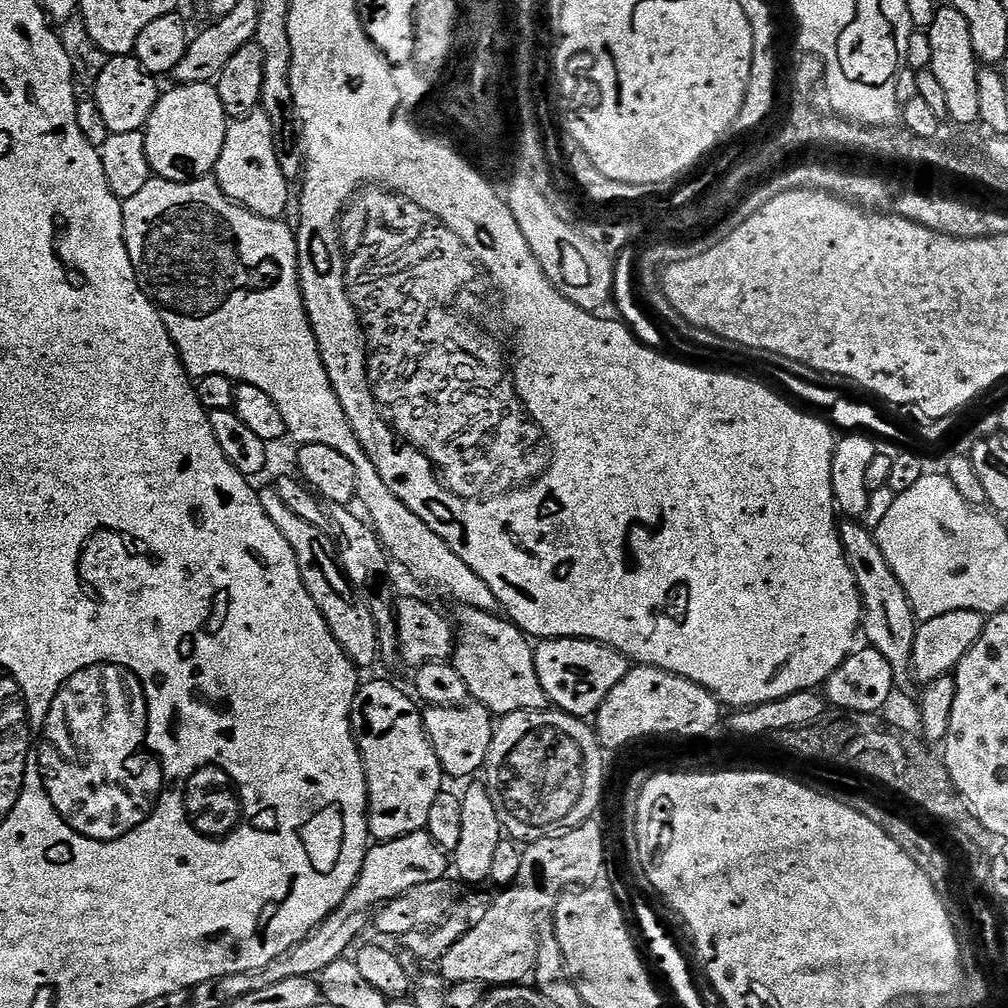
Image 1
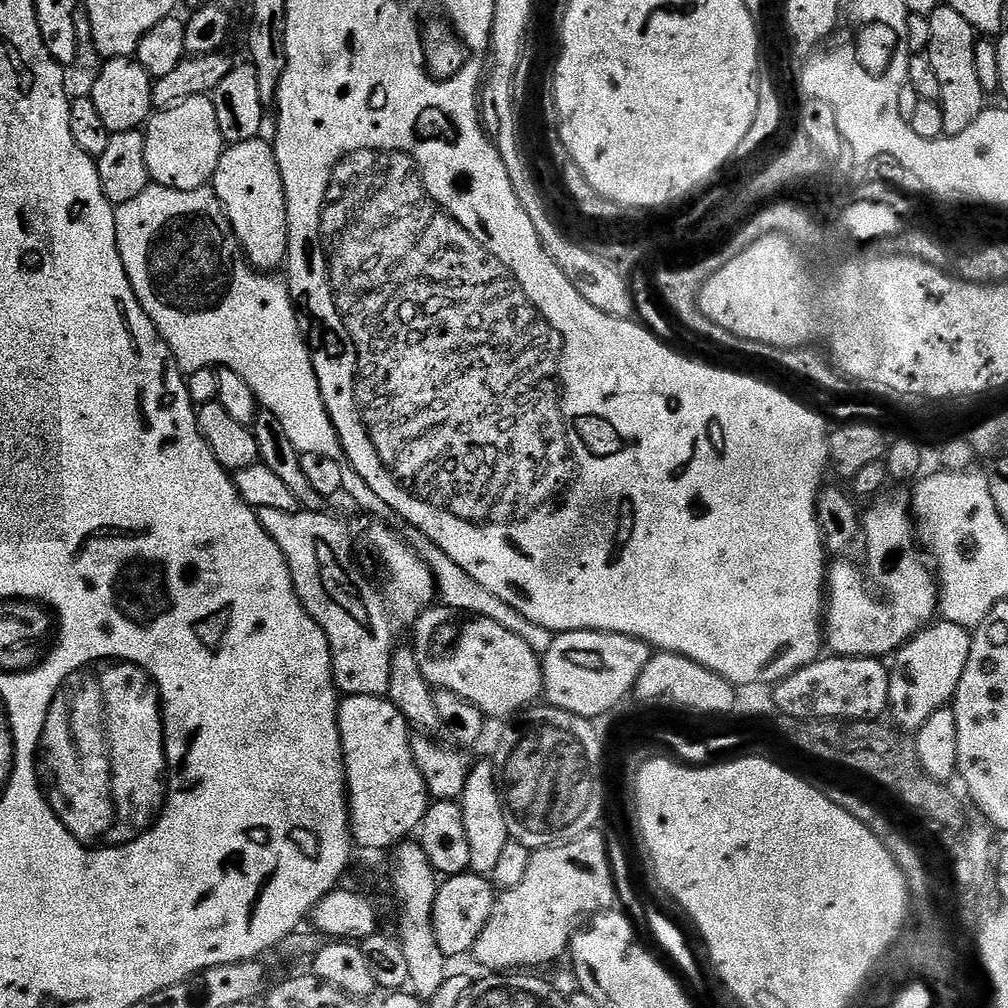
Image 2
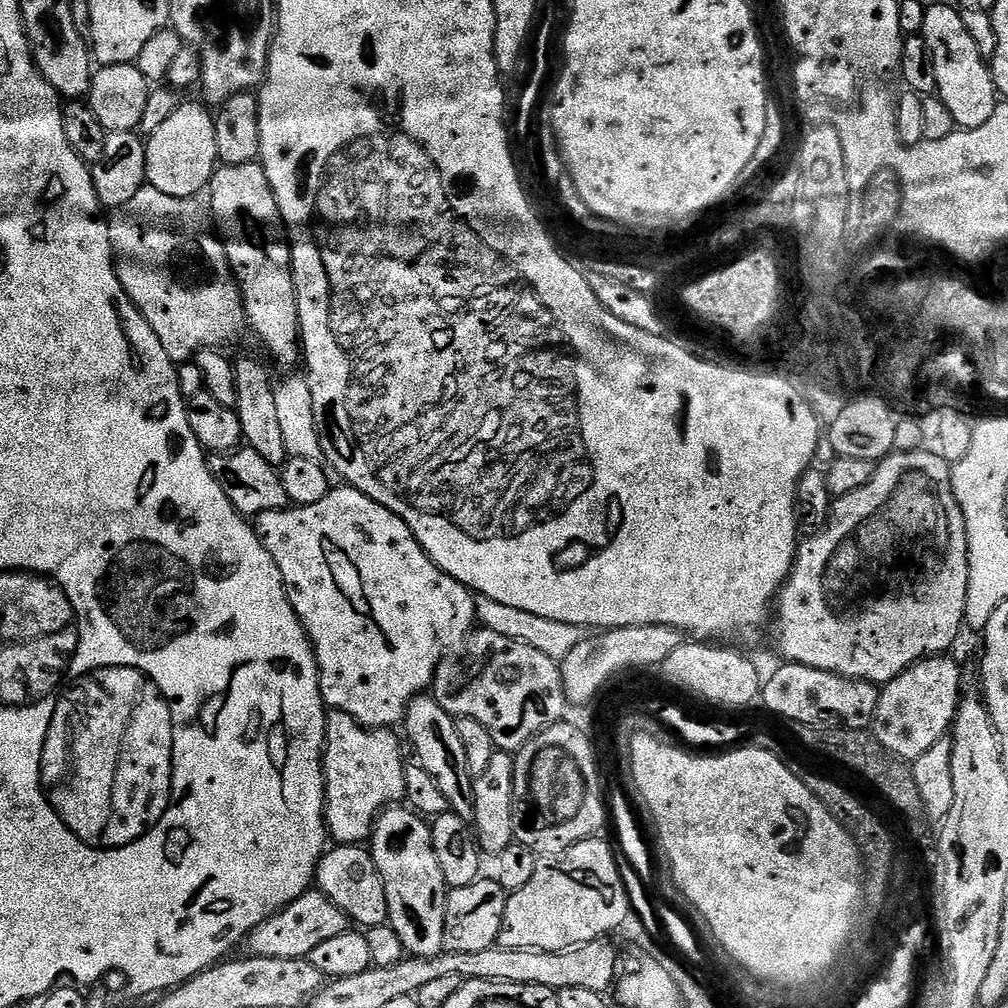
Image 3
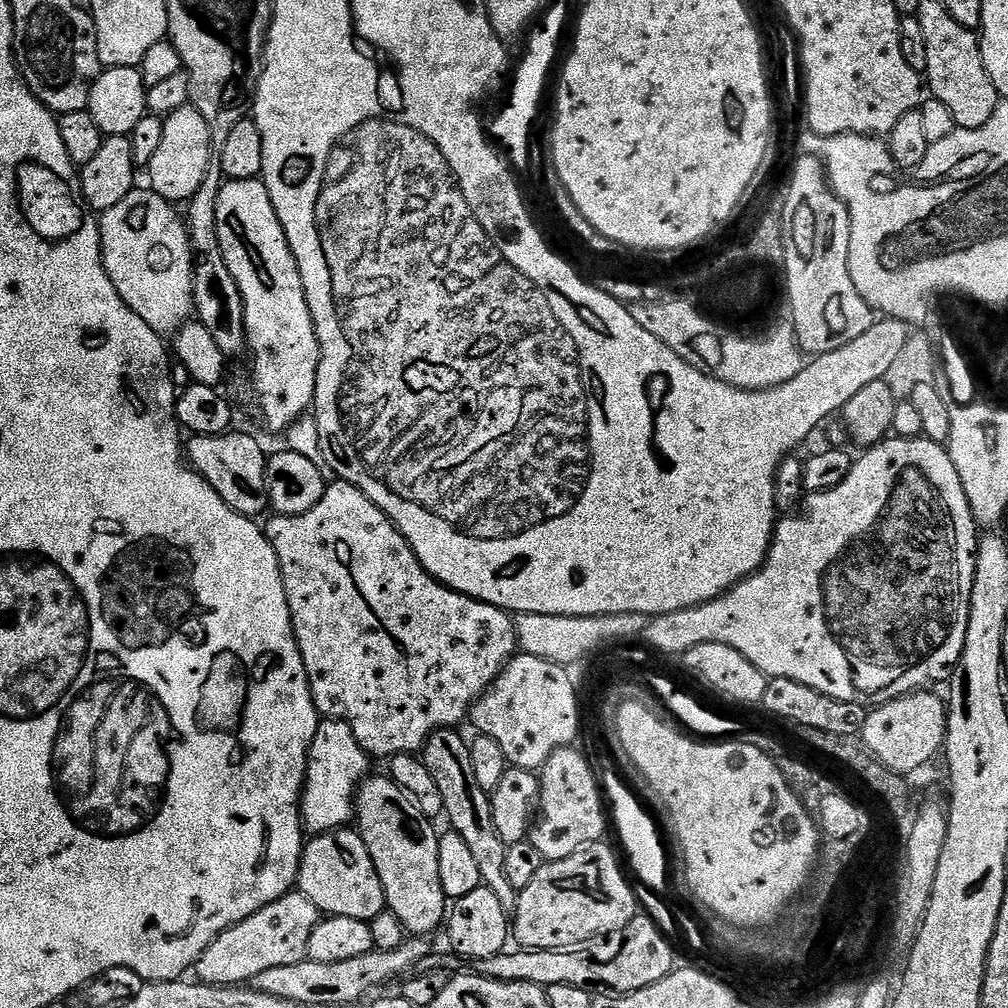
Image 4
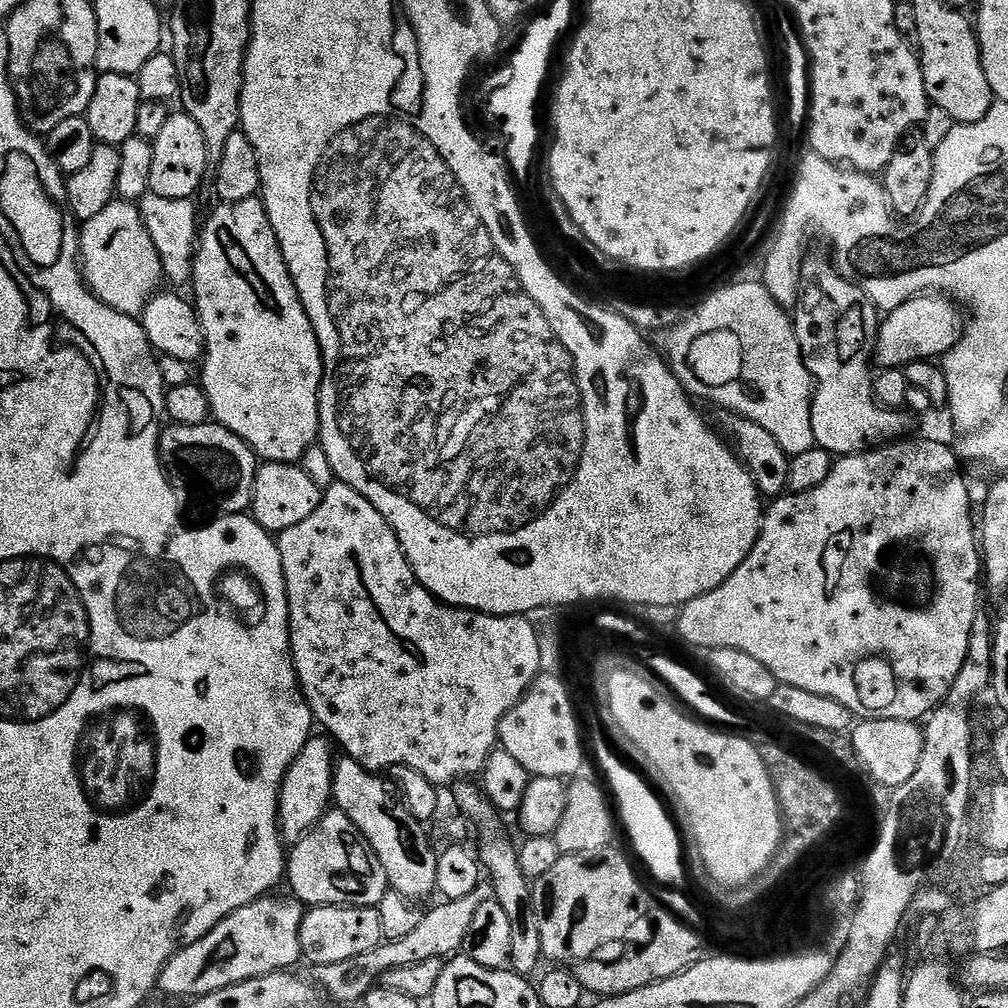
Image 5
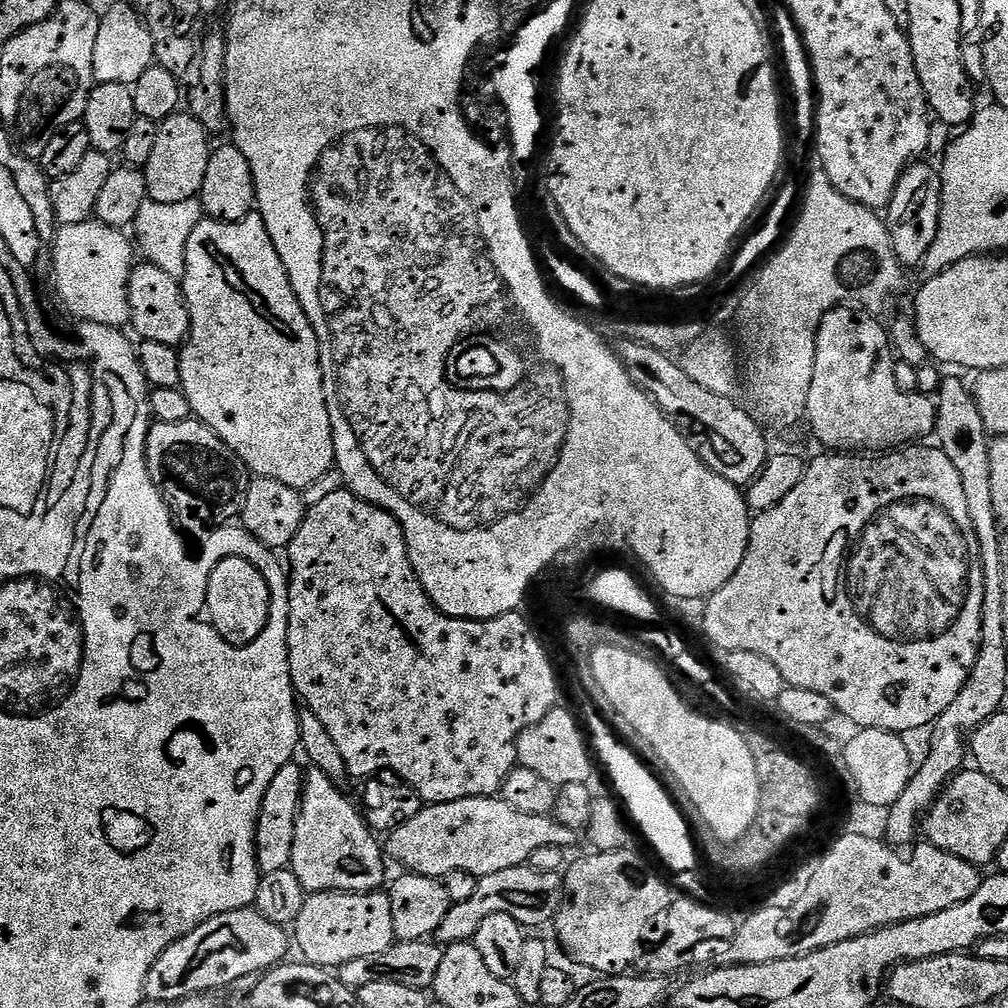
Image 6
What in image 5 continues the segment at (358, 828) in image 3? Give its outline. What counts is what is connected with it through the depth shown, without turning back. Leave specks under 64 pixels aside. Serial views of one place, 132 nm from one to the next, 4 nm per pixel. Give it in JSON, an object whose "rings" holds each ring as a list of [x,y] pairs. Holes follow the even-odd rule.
{"rings":[[[313,734],[308,737],[306,746],[294,758],[290,770],[280,787],[280,805],[278,814],[280,815],[280,839],[285,845],[293,846],[329,811],[332,799],[332,779],[336,769],[336,760],[332,756],[334,744],[327,735]]]}

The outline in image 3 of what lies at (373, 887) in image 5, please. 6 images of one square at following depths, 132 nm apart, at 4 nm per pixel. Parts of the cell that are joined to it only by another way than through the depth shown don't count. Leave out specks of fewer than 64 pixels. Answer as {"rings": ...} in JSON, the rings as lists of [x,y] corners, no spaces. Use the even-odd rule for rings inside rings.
{"rings":[[[337,845],[321,857],[315,874],[319,891],[330,897],[339,909],[359,927],[369,929],[387,923],[388,903],[385,886],[377,872],[371,853],[361,845]]]}

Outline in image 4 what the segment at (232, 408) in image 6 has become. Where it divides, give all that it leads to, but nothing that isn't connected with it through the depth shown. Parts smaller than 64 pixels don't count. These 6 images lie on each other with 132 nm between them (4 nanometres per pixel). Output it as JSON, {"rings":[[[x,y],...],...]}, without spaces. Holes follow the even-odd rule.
{"rings":[[[225,179],[218,194],[216,217],[222,258],[226,258],[226,266],[230,266],[242,294],[256,404],[265,426],[284,434],[313,407],[320,365],[320,343],[306,302],[302,274],[263,179]]]}

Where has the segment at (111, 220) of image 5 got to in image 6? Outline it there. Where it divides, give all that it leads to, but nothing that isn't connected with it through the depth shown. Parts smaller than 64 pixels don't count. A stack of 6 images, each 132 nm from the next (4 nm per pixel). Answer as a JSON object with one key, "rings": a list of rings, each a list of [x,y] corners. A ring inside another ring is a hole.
{"rings":[[[95,218],[63,225],[57,231],[52,241],[50,276],[56,279],[56,292],[75,319],[119,329],[131,321],[128,283],[134,267],[134,244],[124,236],[127,235],[121,229],[106,226]]]}

